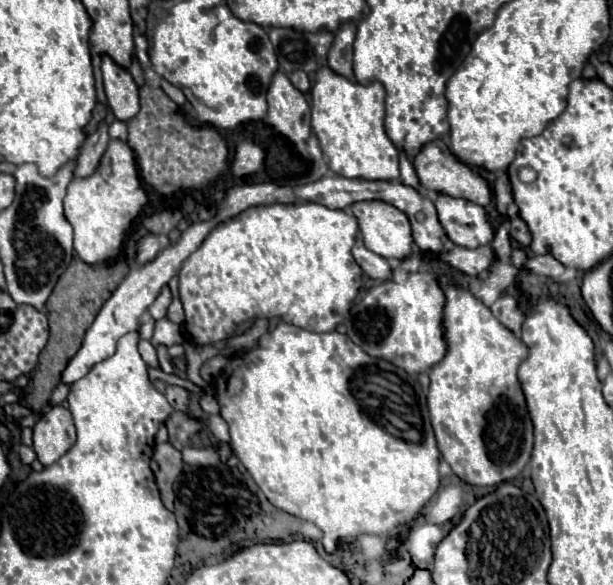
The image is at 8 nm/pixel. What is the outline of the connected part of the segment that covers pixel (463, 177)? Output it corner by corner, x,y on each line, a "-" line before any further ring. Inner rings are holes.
433,140
433,142
427,142
419,154
413,156
413,166
415,166
415,172
417,172
417,178
419,178
419,184
429,190
429,192
435,192
435,194
449,194
453,198
465,198
469,202
475,202
475,204
481,204
481,206
487,206
493,196
491,196
491,188
489,184
477,176
469,166
461,164
455,156
451,156
449,152
449,146
445,140

